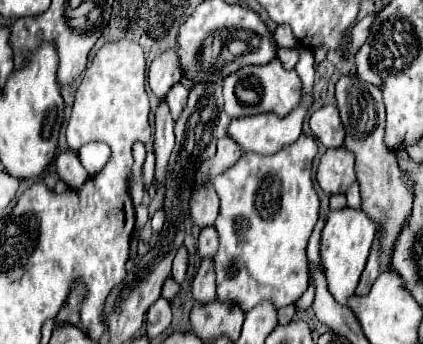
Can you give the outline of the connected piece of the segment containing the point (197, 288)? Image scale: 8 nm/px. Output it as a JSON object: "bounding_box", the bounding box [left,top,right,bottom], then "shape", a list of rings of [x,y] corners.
{"bounding_box":[191,260,215,304],"shape":[[[201,260],[193,284],[191,284],[191,292],[195,302],[199,304],[207,304],[215,300],[215,268],[213,268],[213,260]]]}

